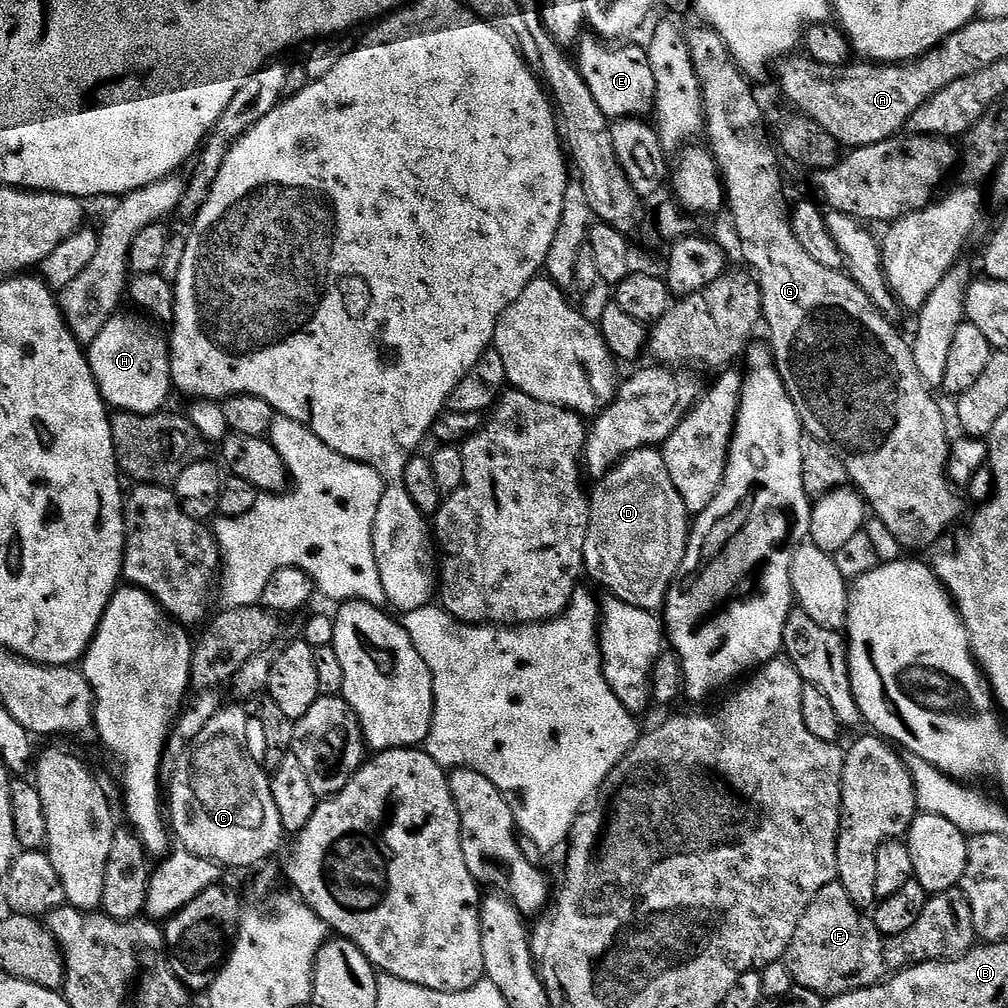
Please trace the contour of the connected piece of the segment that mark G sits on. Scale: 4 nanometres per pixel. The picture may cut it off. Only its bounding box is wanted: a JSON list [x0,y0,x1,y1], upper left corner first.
[686,27,965,548]

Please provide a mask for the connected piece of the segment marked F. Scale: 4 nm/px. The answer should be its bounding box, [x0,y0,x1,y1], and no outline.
[786,882,977,998]

